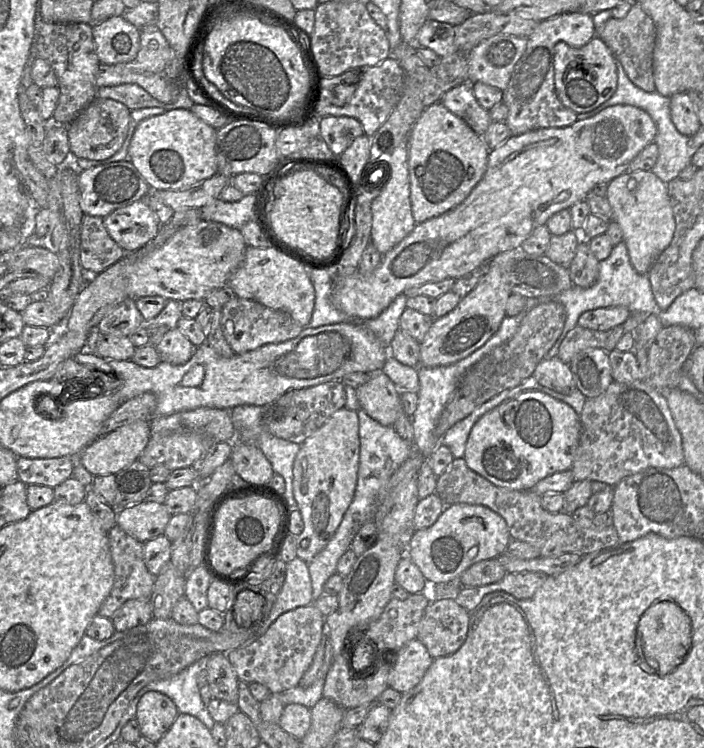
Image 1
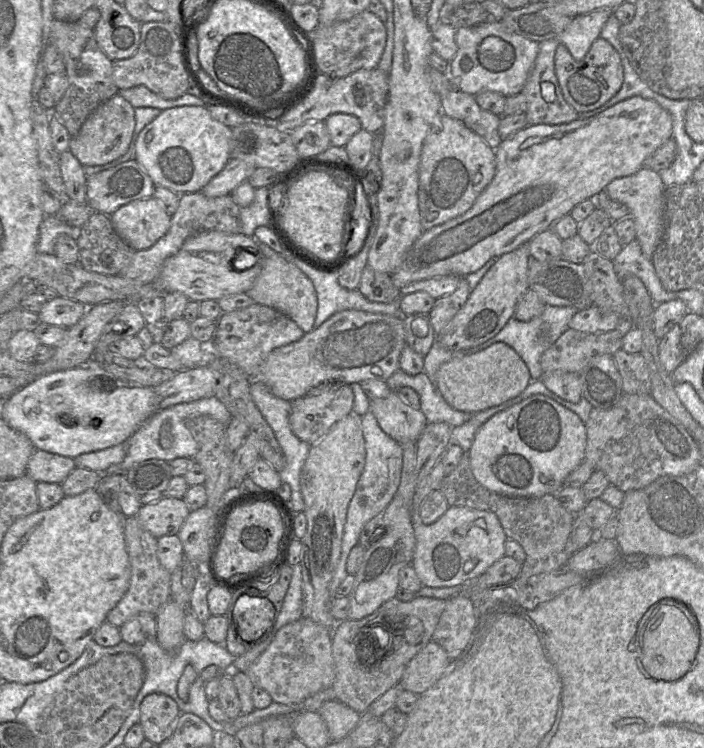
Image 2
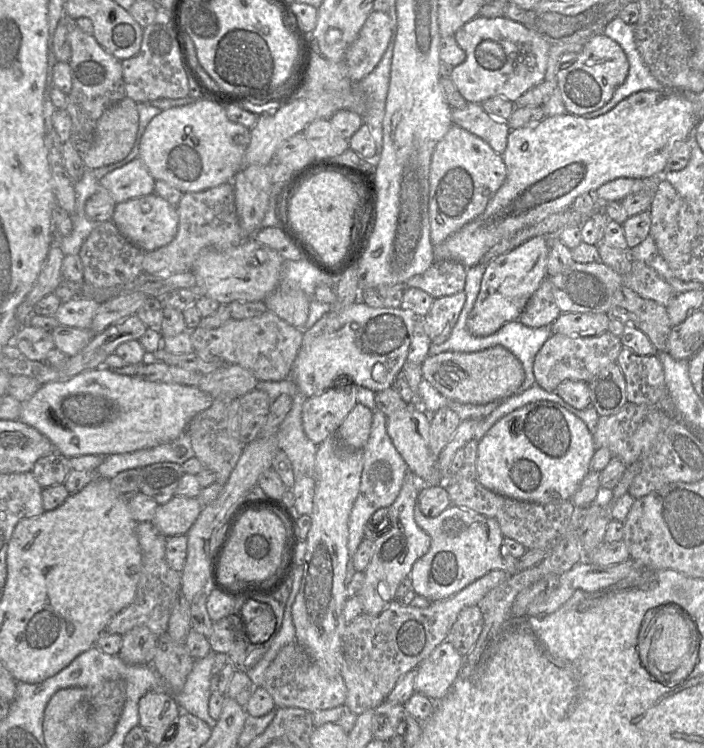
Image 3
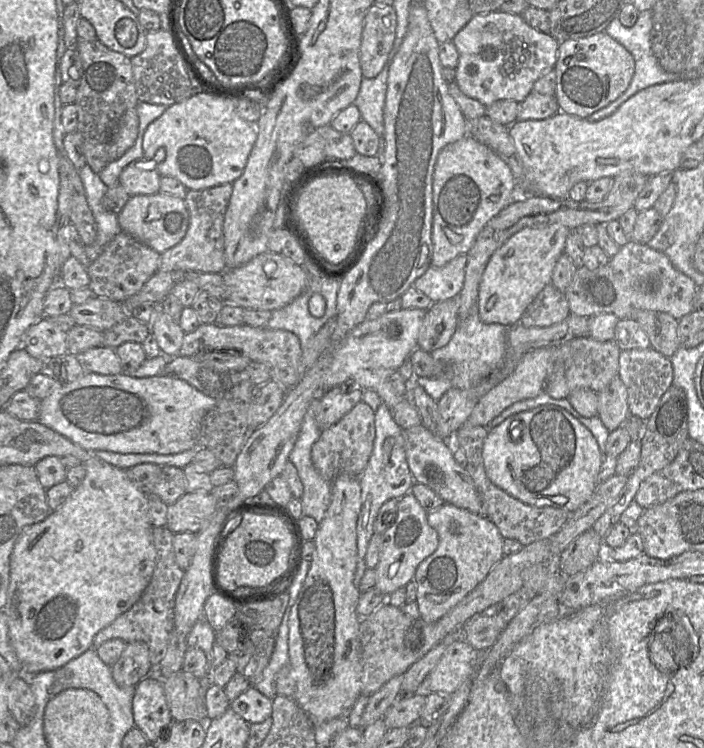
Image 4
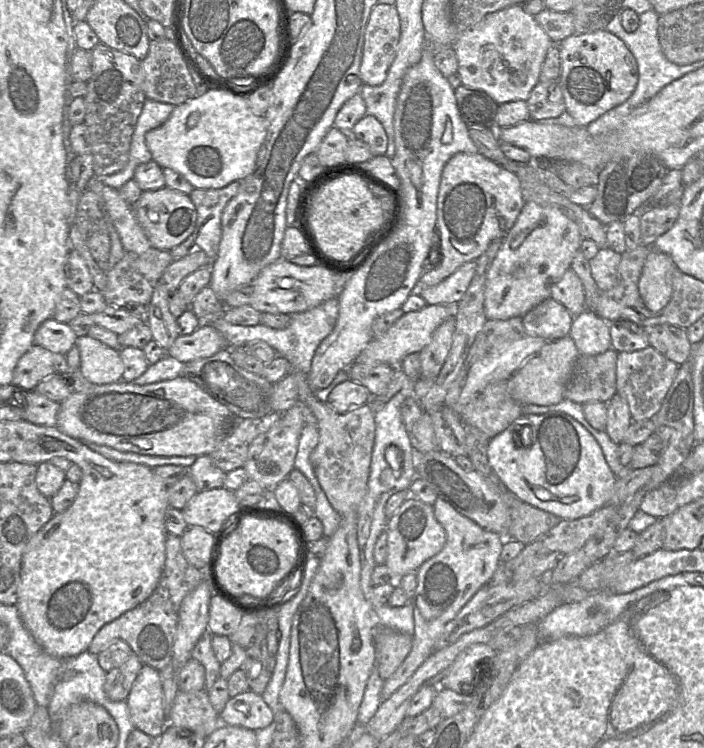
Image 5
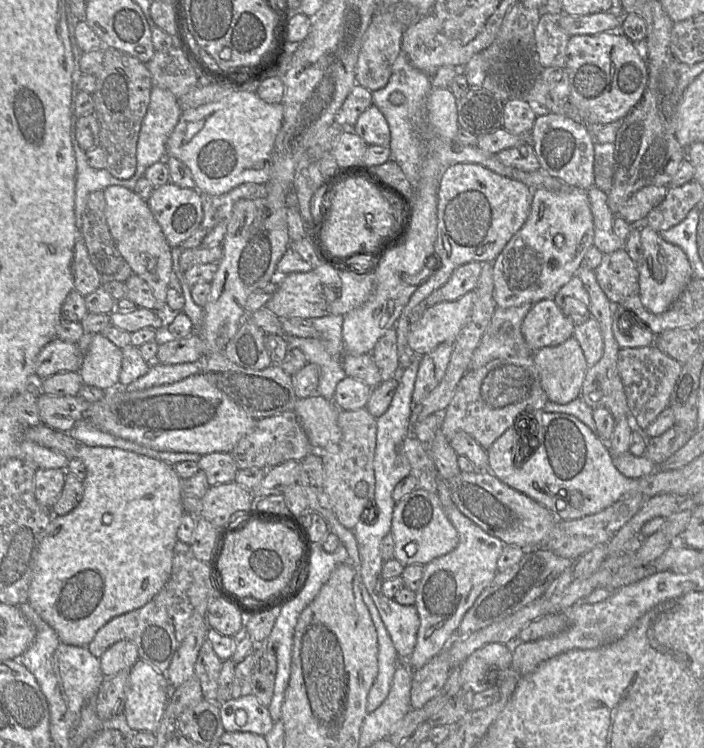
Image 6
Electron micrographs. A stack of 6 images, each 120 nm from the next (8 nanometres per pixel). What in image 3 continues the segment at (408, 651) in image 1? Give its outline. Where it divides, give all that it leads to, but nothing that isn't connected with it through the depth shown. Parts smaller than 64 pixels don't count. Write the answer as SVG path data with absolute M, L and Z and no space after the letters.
M449 641L438 645L416 668L415 692L439 701L459 674L463 656Z

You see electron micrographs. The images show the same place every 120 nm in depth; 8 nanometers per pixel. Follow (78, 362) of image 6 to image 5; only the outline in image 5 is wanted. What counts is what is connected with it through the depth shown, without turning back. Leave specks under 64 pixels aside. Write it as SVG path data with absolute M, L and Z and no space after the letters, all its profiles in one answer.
M33 345L18 360L11 385L26 392L33 391L41 381L55 374L64 374L67 370L65 355Z

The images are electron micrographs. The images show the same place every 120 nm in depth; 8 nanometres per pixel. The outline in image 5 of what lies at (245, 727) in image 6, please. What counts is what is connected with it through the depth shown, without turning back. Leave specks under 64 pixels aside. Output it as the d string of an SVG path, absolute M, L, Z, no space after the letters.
M247 690L230 697L219 714L220 724L240 726L251 730L262 729L274 721L274 712L262 696Z

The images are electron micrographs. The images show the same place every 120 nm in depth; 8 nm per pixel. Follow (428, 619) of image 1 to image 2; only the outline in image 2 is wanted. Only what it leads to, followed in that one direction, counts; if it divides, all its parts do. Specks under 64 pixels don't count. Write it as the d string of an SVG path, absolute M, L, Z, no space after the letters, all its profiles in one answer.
M457 594L447 600L432 640L455 660L467 647L478 622L478 612L467 594Z

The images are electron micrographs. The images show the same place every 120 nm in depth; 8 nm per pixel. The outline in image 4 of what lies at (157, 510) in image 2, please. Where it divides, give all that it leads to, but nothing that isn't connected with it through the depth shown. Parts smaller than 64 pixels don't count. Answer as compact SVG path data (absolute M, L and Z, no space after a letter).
M186 492L168 505L166 527L175 533L199 532L218 507L210 492Z

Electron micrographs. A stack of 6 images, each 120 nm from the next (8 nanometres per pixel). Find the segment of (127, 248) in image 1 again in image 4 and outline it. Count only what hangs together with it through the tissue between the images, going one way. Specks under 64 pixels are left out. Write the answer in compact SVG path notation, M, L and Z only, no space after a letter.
M158 192L153 195L131 196L118 214L118 222L123 232L162 254L185 237L190 216L184 199Z

